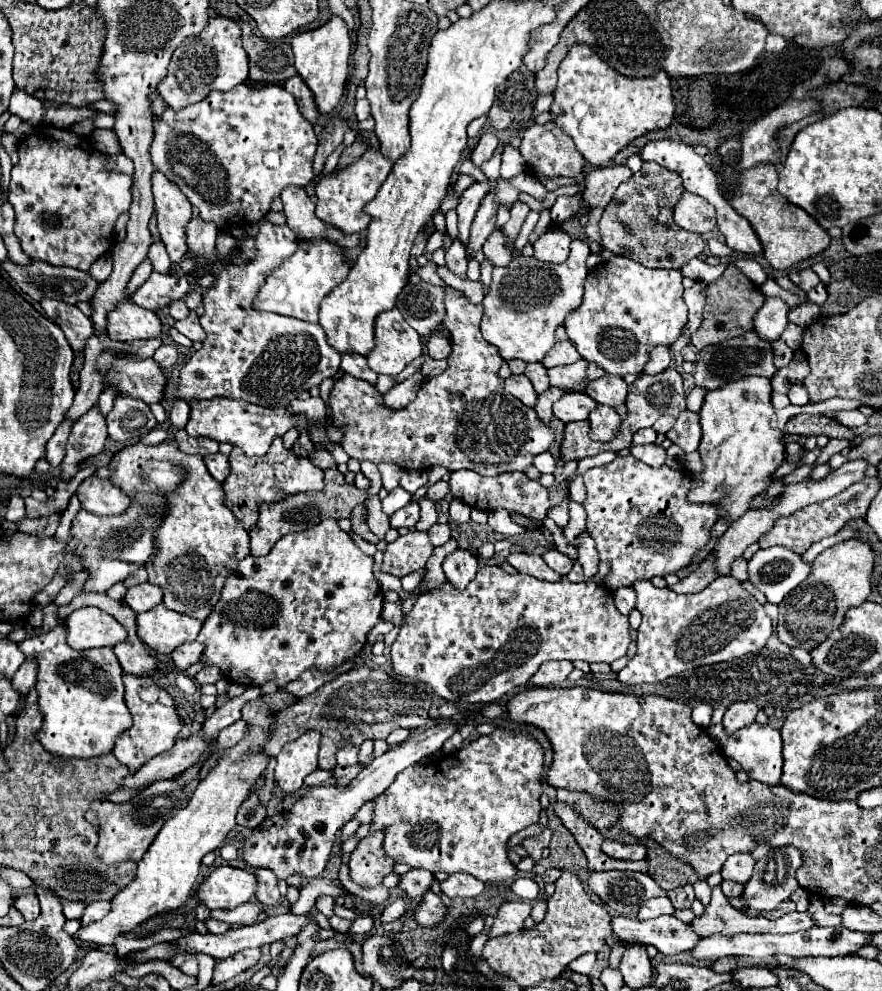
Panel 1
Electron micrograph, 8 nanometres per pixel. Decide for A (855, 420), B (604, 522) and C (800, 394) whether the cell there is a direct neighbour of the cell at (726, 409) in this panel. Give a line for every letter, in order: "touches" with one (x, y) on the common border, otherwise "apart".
A: touches (847, 410)
B: touches (699, 503)
C: touches (798, 404)

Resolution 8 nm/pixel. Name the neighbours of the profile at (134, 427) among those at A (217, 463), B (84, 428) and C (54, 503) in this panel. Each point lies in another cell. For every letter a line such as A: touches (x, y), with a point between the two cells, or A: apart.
A: apart
B: touches (106, 427)
C: apart

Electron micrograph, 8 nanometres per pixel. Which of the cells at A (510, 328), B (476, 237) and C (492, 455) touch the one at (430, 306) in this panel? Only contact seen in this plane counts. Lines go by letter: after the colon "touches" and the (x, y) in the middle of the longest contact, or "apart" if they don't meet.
A: apart
B: apart
C: touches (443, 305)

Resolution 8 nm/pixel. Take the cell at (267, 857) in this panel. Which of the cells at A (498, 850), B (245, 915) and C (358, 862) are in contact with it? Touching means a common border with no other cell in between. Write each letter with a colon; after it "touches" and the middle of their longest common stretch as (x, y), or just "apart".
A: touches (393, 780)
B: apart
C: apart

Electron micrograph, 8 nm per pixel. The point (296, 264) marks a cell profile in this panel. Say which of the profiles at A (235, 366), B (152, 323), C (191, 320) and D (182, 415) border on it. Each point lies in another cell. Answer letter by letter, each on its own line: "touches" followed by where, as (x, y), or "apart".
A: touches (262, 283)
B: apart
C: apart
D: apart

